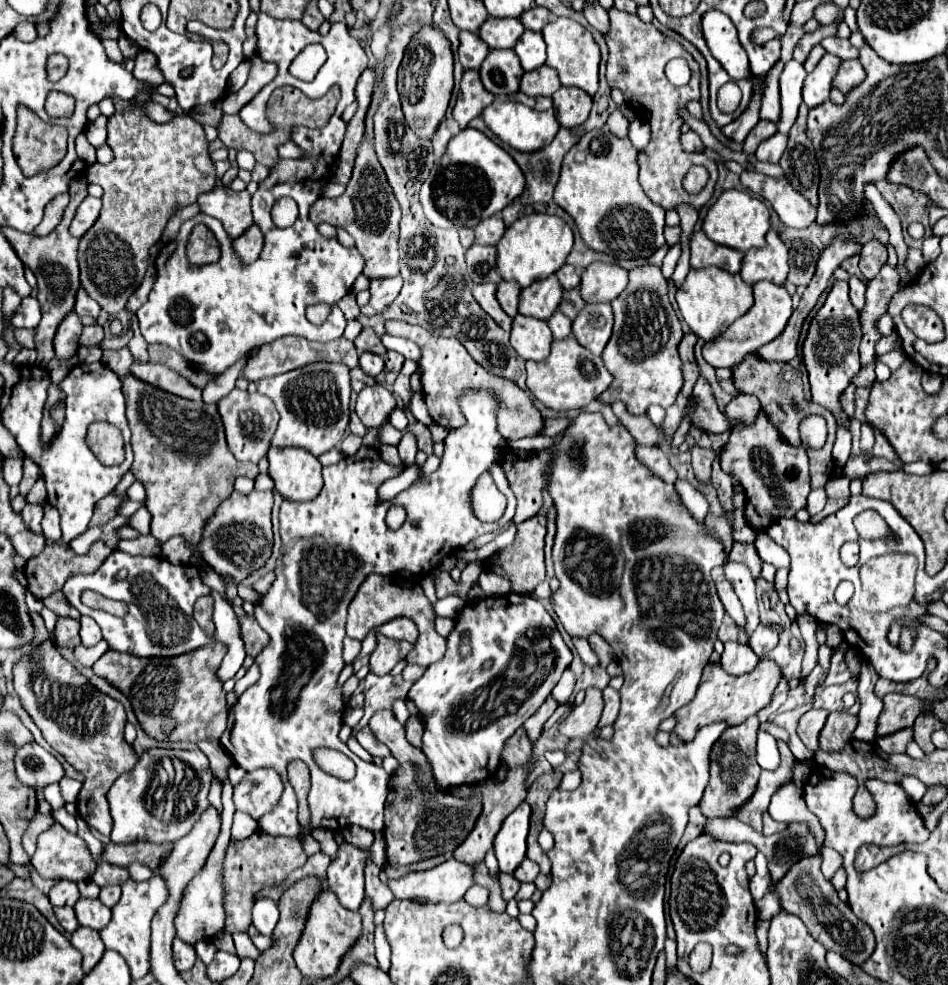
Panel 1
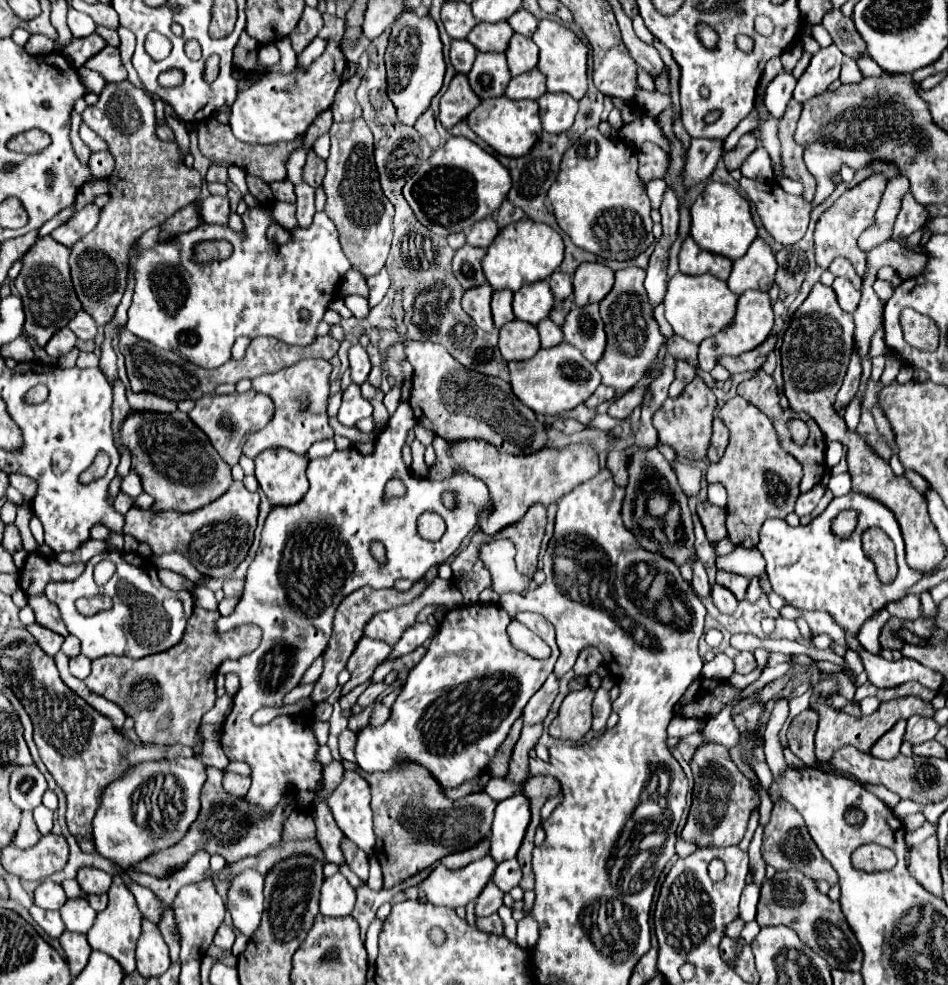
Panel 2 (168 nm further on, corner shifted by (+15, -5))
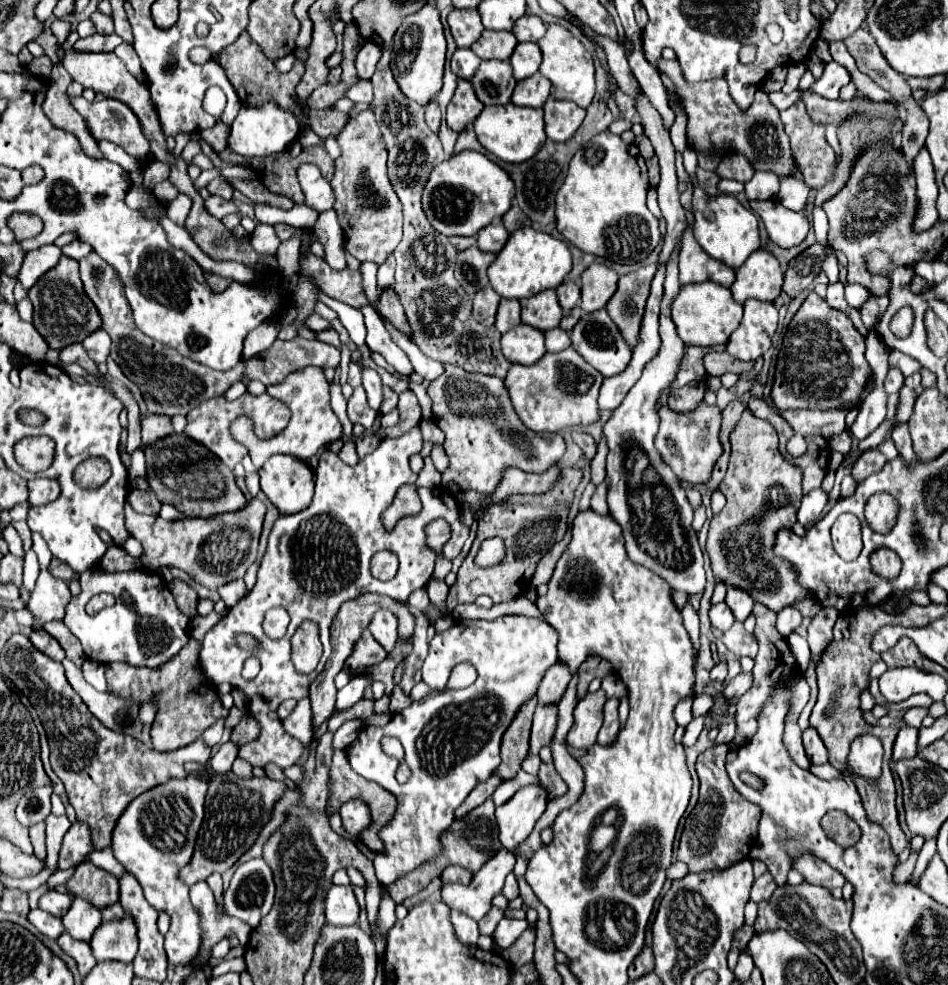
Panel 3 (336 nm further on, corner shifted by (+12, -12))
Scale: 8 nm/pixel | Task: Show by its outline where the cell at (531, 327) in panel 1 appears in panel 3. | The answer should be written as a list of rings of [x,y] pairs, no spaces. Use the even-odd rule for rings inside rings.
[[[520,323],[502,335],[502,353],[510,363],[532,365],[546,353],[544,333]]]

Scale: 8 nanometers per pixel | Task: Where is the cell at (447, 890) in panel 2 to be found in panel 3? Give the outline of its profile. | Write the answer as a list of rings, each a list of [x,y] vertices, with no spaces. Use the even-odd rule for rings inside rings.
[[[502,847],[474,877],[470,885],[444,885],[442,887],[442,901],[450,909],[458,909],[472,917],[474,921],[480,921],[492,907],[492,897],[502,891],[504,879],[508,873],[512,873],[516,863],[516,857],[512,851]]]

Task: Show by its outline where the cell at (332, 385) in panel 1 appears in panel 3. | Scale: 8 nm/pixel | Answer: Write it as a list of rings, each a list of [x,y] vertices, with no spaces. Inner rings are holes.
[[[320,367],[298,369],[298,371],[290,373],[282,383],[268,385],[266,393],[270,397],[286,403],[292,411],[292,419],[290,419],[288,427],[282,433],[278,433],[276,437],[272,437],[268,441],[252,441],[246,445],[256,469],[260,469],[264,465],[264,461],[268,461],[270,455],[276,455],[276,453],[294,455],[294,457],[306,461],[312,455],[316,455],[316,451],[324,443],[336,441],[342,435],[342,425],[330,407],[330,383],[326,381],[324,371]]]

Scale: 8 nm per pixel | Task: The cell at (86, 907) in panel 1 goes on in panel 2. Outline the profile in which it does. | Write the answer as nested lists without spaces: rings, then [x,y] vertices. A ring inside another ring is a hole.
[[[85,896],[75,898],[75,900],[67,900],[59,912],[61,912],[65,928],[69,932],[77,932],[77,934],[87,934],[89,928],[93,926],[95,916],[97,916],[97,912],[87,904]]]

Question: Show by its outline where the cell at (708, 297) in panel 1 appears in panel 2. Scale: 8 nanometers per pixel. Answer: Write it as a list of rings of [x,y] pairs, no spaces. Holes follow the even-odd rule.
[[[677,272],[667,284],[667,294],[665,294],[663,304],[665,304],[667,322],[673,326],[673,332],[693,344],[699,344],[705,338],[715,336],[725,326],[731,324],[731,320],[735,316],[737,296],[729,290],[727,282],[723,282],[711,274],[687,276],[683,272]]]

